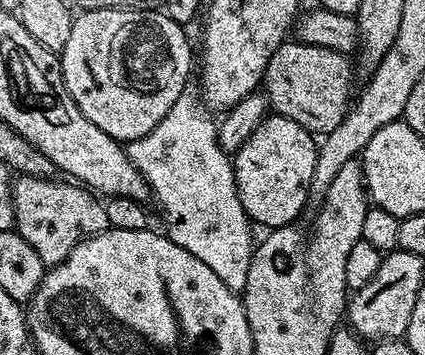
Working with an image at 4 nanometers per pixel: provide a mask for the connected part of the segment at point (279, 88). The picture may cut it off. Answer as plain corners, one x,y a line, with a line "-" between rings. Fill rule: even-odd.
297,40
283,41
282,46
272,52
272,60
268,60
264,79
264,93
270,101
270,110
288,120
296,120
296,124
315,135
325,136
332,133
346,119
346,112
352,105
350,89
354,86
354,74
350,71
350,61
347,55
332,52
332,48
320,48

